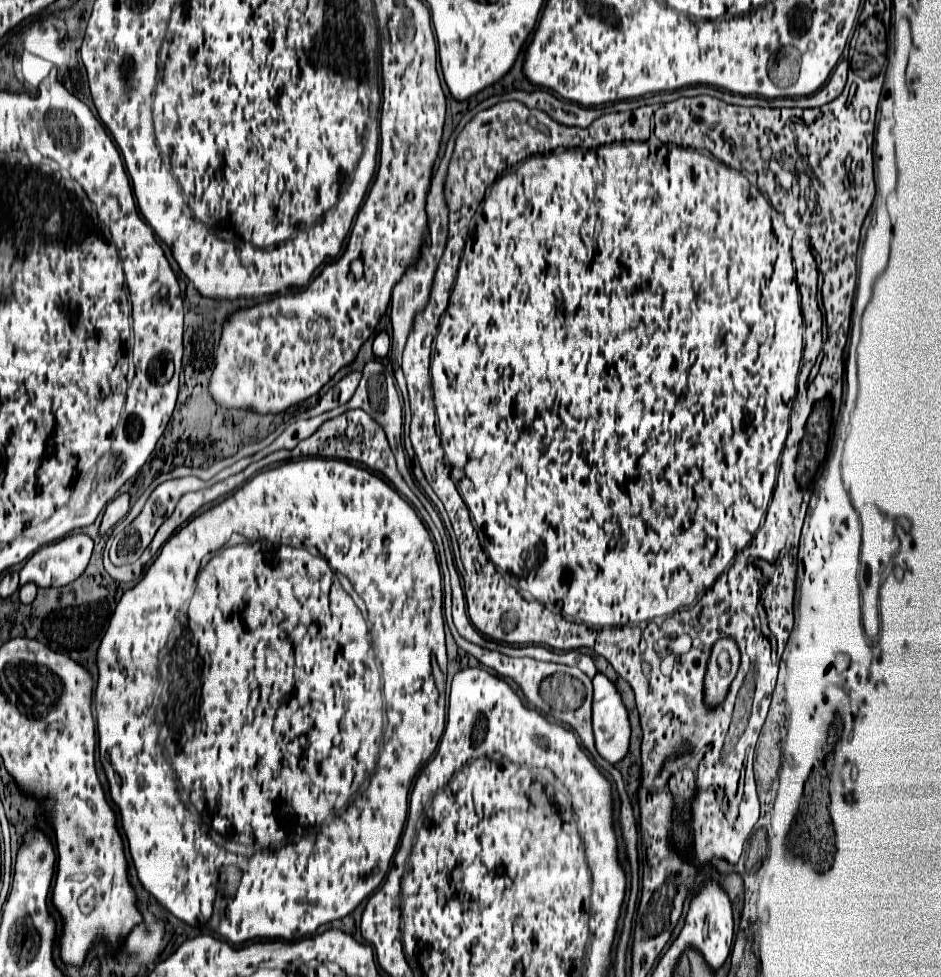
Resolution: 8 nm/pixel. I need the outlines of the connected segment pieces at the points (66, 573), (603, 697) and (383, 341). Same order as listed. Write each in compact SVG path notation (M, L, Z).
M71 533L61 541L51 543L45 549L39 549L39 553L35 553L25 563L25 567L21 569L21 585L33 581L37 587L63 587L75 581L85 571L85 567L89 565L91 553L93 553L93 539L85 533Z
M603 673L595 675L593 687L593 731L597 751L609 763L619 763L629 753L629 711L615 683L609 681Z
M379 331L375 335L375 341L373 341L373 353L375 353L375 357L385 357L387 351L389 351L389 345L391 345L391 341L389 341L387 331Z

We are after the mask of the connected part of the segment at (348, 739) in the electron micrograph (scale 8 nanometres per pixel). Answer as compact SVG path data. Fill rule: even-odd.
M307 457L295 461L289 460L289 463L283 463L275 469L263 471L263 473L249 479L241 489L227 497L223 503L197 515L193 521L189 521L185 527L181 527L165 543L163 551L153 561L153 565L147 569L143 579L135 587L131 587L129 591L123 593L123 597L121 597L121 601L119 601L119 605L111 617L109 629L107 629L107 633L99 645L99 651L97 651L99 681L97 681L97 689L95 689L99 745L103 751L109 753L115 773L121 777L119 793L117 793L117 797L111 797L111 799L119 807L123 831L125 831L127 841L129 841L129 849L131 849L131 857L133 857L139 881L165 909L169 909L177 919L181 919L189 925L209 925L211 923L211 917L215 911L217 889L221 885L225 885L223 883L225 875L219 875L219 867L223 867L223 857L219 857L219 853L221 853L220 850L225 850L225 847L217 845L211 839L211 835L207 833L210 827L205 830L203 823L199 823L201 817L207 817L211 813L215 813L215 821L225 823L227 835L241 841L243 845L251 845L257 849L269 849L269 847L275 847L277 843L283 843L285 839L291 839L281 849L257 851L247 861L235 897L228 902L221 921L219 921L219 927L217 927L219 935L225 937L227 941L245 943L245 941L255 939L255 937L259 937L259 939L285 939L285 941L303 939L307 935L313 935L319 925L335 921L335 919L343 919L345 915L349 915L365 897L369 897L381 885L381 881L385 879L385 875L389 871L393 853L397 849L399 837L402 836L405 826L409 809L409 789L411 789L413 777L420 771L419 768L429 761L429 757L437 749L439 739L445 730L446 694L445 692L439 693L435 679L433 679L433 671L431 671L431 653L435 653L437 665L443 674L447 675L445 591L442 592L441 571L435 549L433 549L431 535L425 529L425 525L421 523L421 519L412 505L403 499L389 483L385 483L381 477L373 475L367 469L361 469L361 467L355 467L347 461L341 461L341 459ZM233 533L243 535L247 543L225 547ZM205 555L211 555L211 559L205 567L201 567L201 561ZM333 570L347 575L347 579L351 581L351 585L355 587L359 597L365 601L367 617L371 621L371 632L366 620L361 615L361 611L357 609L357 605L353 603L351 597L347 597L345 593L339 599L331 597L331 583L335 581ZM171 627L173 627L173 631L169 633L167 643L165 643L165 633ZM371 645L373 645L375 657L381 661L381 666L375 663L375 657L371 653ZM193 707L199 707L199 721L195 721L195 733L191 733L191 741L189 741L189 721L191 721L189 709L193 709ZM365 779L369 779L369 787L359 791L361 783ZM177 783L181 783L181 787L187 789L187 797L189 797L187 801L189 801L191 811L185 807L185 801L183 801L185 793L179 789ZM327 817L333 817L331 823L325 823Z

